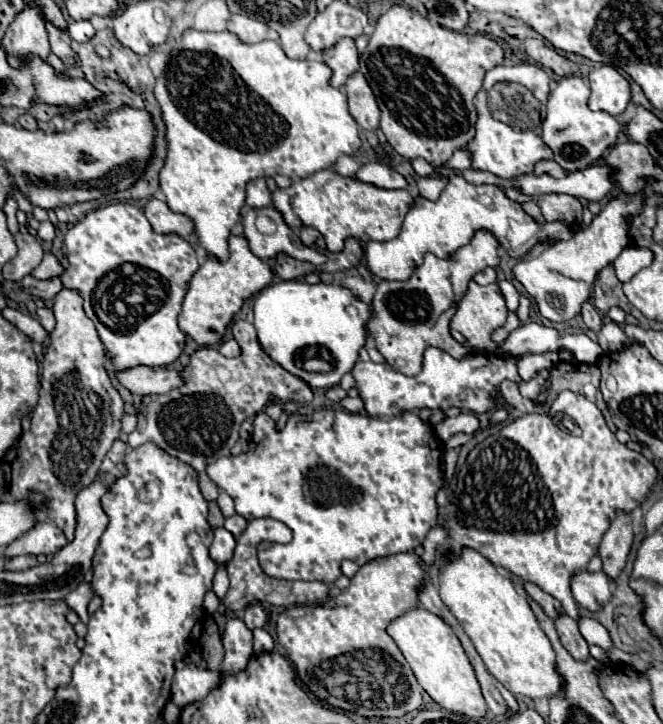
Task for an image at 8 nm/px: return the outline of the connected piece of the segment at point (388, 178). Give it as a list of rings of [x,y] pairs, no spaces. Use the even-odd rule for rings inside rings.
[[[368,162],[364,166],[360,166],[360,170],[354,174],[356,180],[384,188],[384,190],[392,190],[392,188],[406,188],[406,180],[404,176],[400,176],[396,170],[392,170],[388,164],[382,162]]]

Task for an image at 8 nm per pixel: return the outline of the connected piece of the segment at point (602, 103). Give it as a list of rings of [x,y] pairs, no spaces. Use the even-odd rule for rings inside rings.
[[[600,66],[590,70],[590,100],[592,110],[604,110],[612,116],[620,116],[630,102],[630,84],[612,66]]]

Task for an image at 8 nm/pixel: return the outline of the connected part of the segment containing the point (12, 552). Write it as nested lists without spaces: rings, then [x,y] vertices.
[[[36,522],[34,528],[30,528],[26,534],[16,538],[10,546],[6,546],[4,558],[14,558],[14,556],[20,556],[20,554],[52,556],[66,542],[68,540],[62,534],[62,530],[58,526],[54,526],[52,522]]]

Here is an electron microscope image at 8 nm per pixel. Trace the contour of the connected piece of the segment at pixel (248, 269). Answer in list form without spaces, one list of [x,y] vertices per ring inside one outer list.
[[[230,236],[230,258],[226,262],[208,256],[206,262],[198,268],[188,284],[188,292],[184,296],[182,312],[178,318],[180,328],[198,344],[198,346],[214,346],[224,338],[226,326],[234,318],[234,314],[242,308],[244,300],[272,282],[272,270],[266,262],[256,258],[244,236]]]

